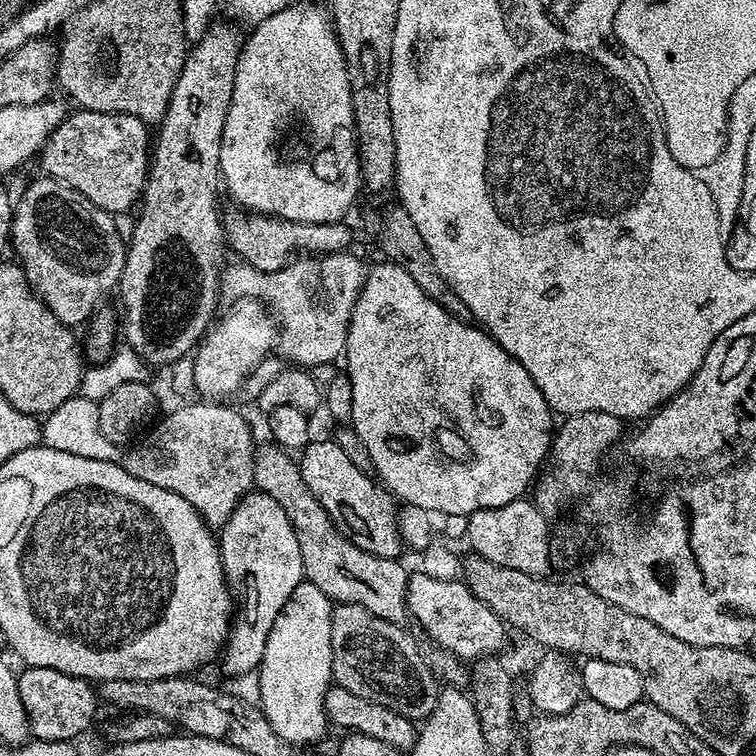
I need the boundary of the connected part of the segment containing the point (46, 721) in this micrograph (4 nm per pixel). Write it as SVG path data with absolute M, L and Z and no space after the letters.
M25 667L17 675L18 695L25 706L31 735L38 740L75 741L92 724L96 716L98 692L81 676L62 674L49 668Z

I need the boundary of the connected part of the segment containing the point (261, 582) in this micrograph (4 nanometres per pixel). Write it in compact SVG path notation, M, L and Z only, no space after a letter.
M253 490L243 496L240 505L234 510L218 532L220 561L224 567L224 579L238 601L234 619L230 624L227 641L222 649L225 677L231 678L247 672L255 672L263 661L267 638L274 627L274 622L282 613L282 608L290 600L294 590L305 581L302 566L302 549L298 547L298 538L294 534L294 526L286 516L286 510L268 492Z

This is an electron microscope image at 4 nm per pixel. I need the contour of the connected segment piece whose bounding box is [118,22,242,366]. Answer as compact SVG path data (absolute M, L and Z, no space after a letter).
M213 23L195 41L184 60L182 74L178 74L168 110L158 126L160 133L154 136L154 159L148 169L148 183L144 186L142 203L138 208L140 217L135 217L124 253L124 269L118 285L120 300L124 303L122 336L148 366L172 366L183 361L184 355L188 351L191 353L203 341L213 323L216 303L222 300L220 274L226 264L226 237L221 209L216 209L216 187L219 189L222 184L222 130L226 126L234 94L236 67L242 53L242 34L240 38L240 32L234 25L220 23Z

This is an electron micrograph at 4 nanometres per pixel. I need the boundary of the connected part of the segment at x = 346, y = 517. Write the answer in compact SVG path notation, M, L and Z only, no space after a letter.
M313 439L312 443L299 453L298 463L306 486L310 486L310 494L314 494L314 498L322 502L326 514L346 539L375 556L395 560L401 555L397 501L392 493L377 483L371 475L358 470L340 445L336 444L335 439Z

